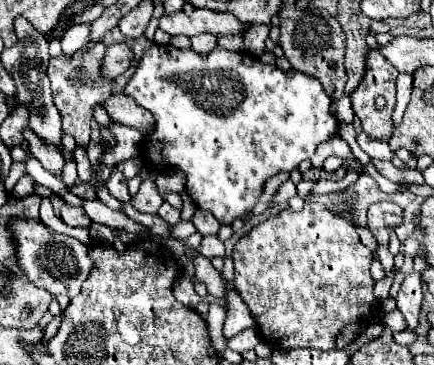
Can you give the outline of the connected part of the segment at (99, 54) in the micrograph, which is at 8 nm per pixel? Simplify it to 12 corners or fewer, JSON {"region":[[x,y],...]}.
{"region":[[107,46],[51,58],[47,76],[63,134],[83,150],[95,106],[113,96]]}

